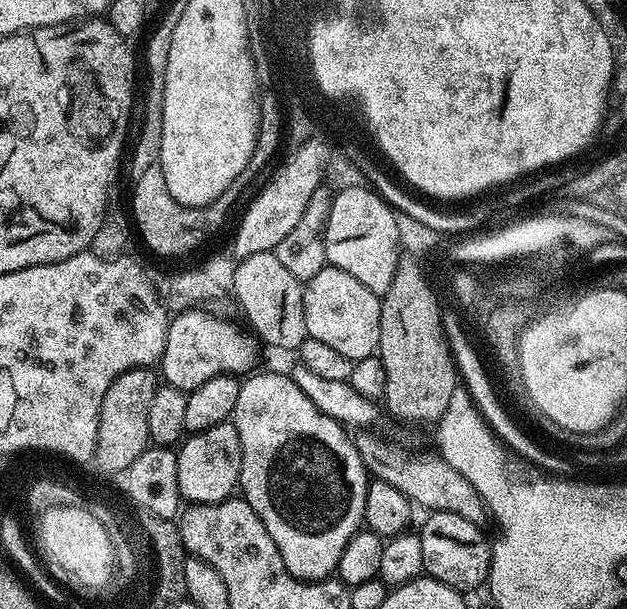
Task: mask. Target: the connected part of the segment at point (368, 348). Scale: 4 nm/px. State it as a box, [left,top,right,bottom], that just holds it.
[302,267,382,362]

